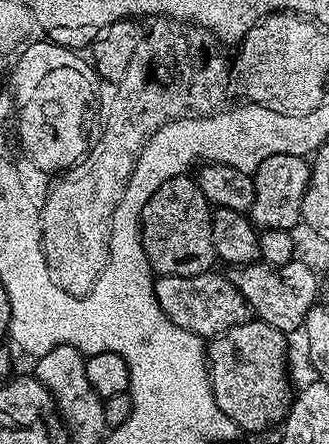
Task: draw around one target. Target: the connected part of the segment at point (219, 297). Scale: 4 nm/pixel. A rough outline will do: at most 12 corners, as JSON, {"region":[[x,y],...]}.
{"region":[[229,275],[158,276],[156,302],[203,338],[252,316]]}

